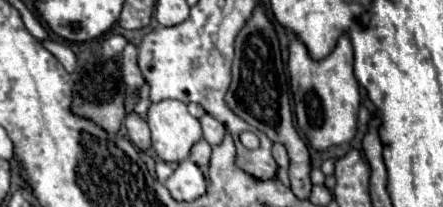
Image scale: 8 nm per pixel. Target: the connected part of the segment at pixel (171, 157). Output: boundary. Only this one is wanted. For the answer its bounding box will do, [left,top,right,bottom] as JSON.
[149,99,201,163]

